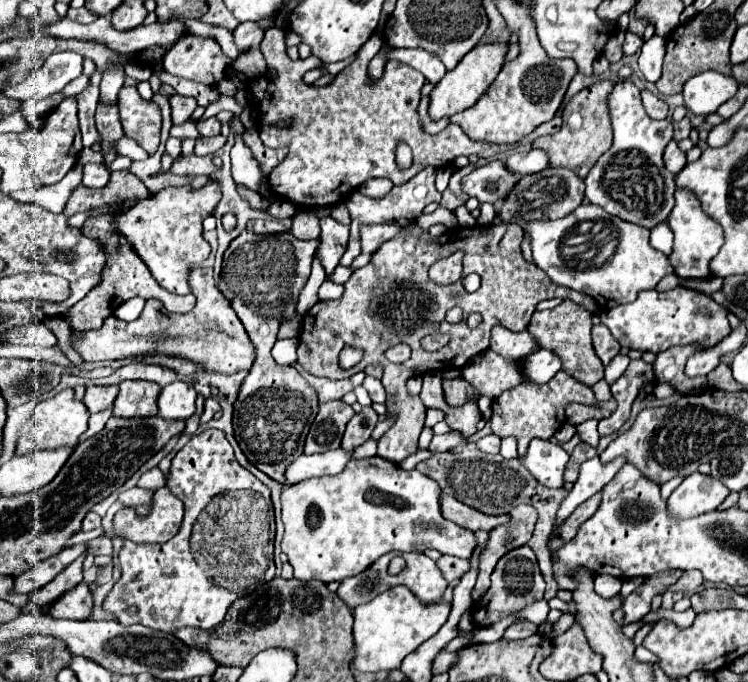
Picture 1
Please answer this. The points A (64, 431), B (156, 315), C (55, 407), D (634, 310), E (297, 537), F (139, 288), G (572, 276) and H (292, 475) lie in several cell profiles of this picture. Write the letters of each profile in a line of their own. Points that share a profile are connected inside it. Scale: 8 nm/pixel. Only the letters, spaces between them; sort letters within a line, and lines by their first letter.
A C
B
D
E
F
G
H

